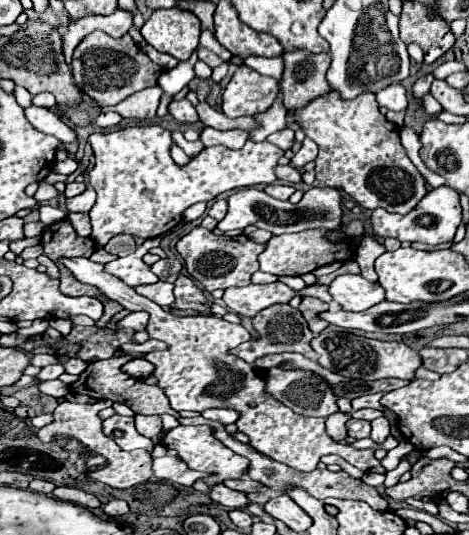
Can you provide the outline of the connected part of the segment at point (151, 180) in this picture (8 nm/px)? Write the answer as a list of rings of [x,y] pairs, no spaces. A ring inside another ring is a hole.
[[[156,124],[130,126],[108,134],[96,132],[88,142],[94,150],[94,166],[86,170],[86,178],[98,194],[98,200],[90,210],[90,238],[100,246],[116,234],[130,234],[140,240],[164,236],[182,222],[184,210],[196,202],[214,200],[228,190],[276,182],[272,168],[284,154],[268,140],[248,140],[240,150],[230,150],[226,146],[204,148],[198,156],[190,158],[188,164],[178,166],[170,158],[170,132]],[[142,190],[154,190],[154,198],[144,198]]]

